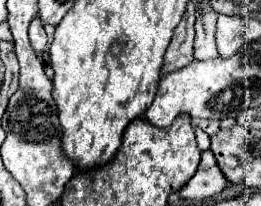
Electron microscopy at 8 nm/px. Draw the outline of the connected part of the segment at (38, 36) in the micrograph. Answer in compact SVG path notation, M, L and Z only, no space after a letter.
M35 18L35 20L31 22L31 26L29 26L29 40L31 40L31 46L33 46L33 50L35 50L37 54L45 52L49 40L47 40L47 34L45 34L43 24L41 24L39 18Z

